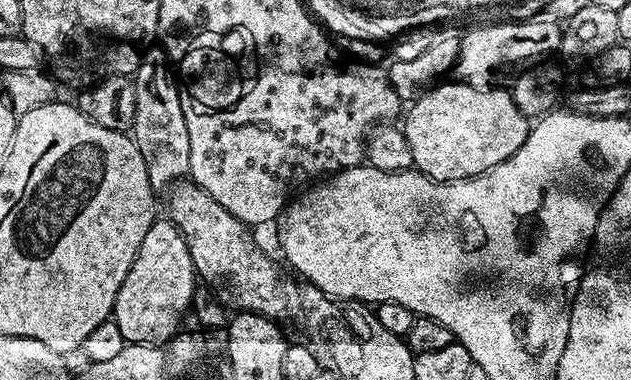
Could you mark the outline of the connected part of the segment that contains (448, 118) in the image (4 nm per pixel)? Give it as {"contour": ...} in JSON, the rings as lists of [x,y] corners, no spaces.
{"contour":[[[444,80],[433,86],[431,90],[427,90],[422,97],[407,107],[408,119],[402,122],[402,129],[404,139],[408,141],[412,153],[415,169],[421,174],[436,179],[437,182],[453,182],[486,172],[494,168],[494,164],[502,164],[502,160],[514,156],[514,152],[522,148],[530,129],[528,115],[520,111],[519,104],[512,98],[511,89],[492,89],[496,88]]]}

